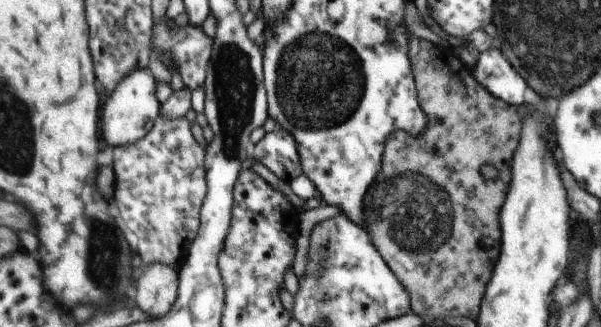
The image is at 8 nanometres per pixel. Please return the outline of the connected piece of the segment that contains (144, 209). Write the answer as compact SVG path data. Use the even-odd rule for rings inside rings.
M158 119L152 131L134 145L124 145L112 149L112 171L118 173L118 189L114 191L118 195L118 217L122 223L138 237L136 241L136 261L144 267L148 265L182 265L188 257L190 243L198 237L200 227L200 207L206 199L208 185L206 185L206 169L202 163L202 147L194 141L190 135L190 127L186 119Z

